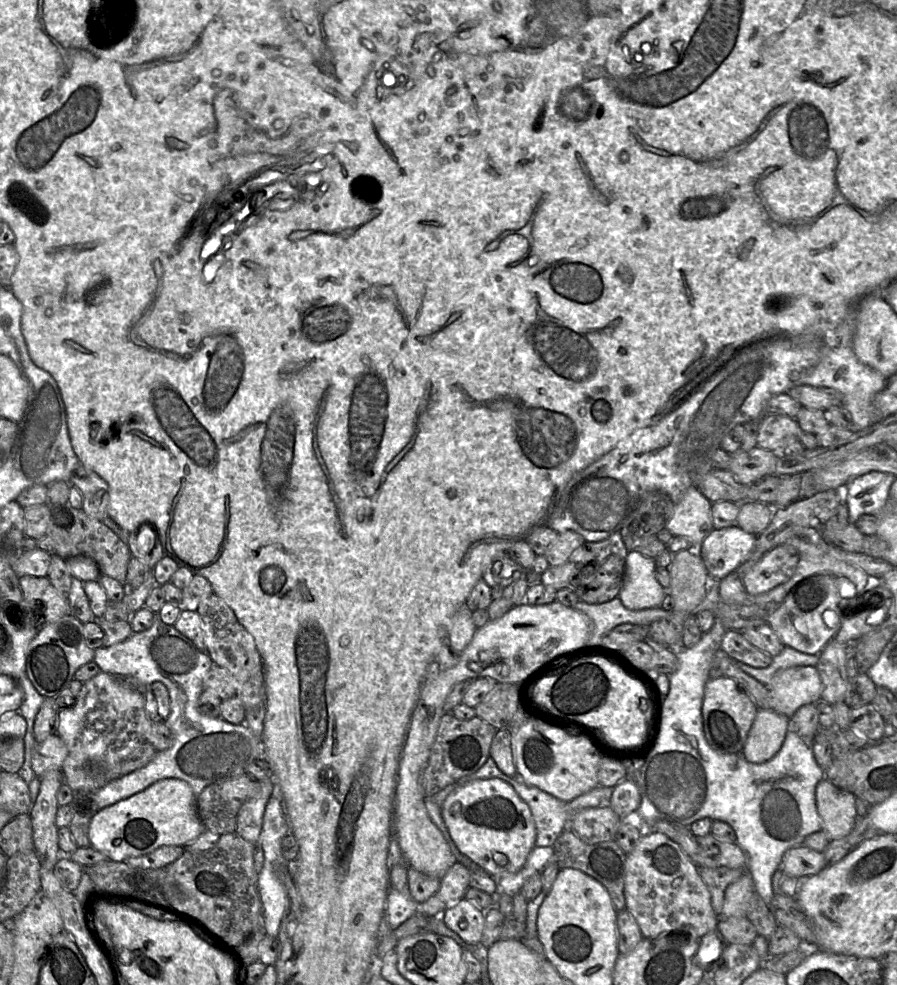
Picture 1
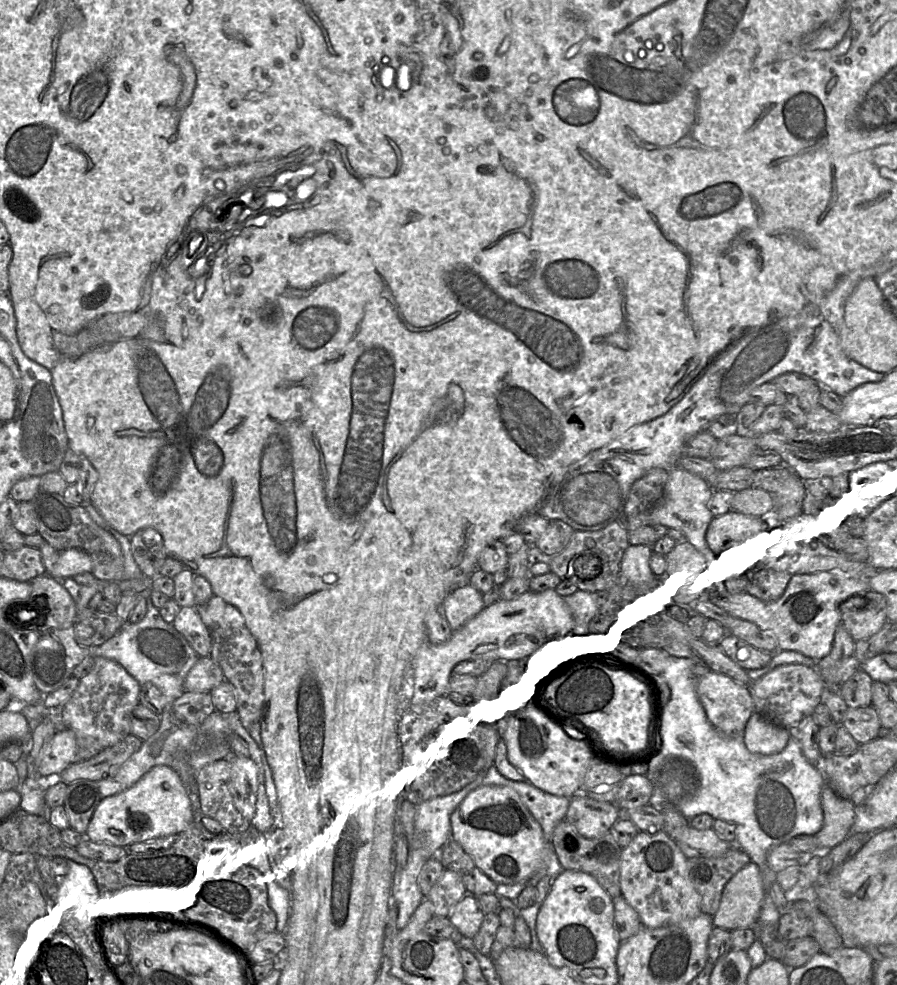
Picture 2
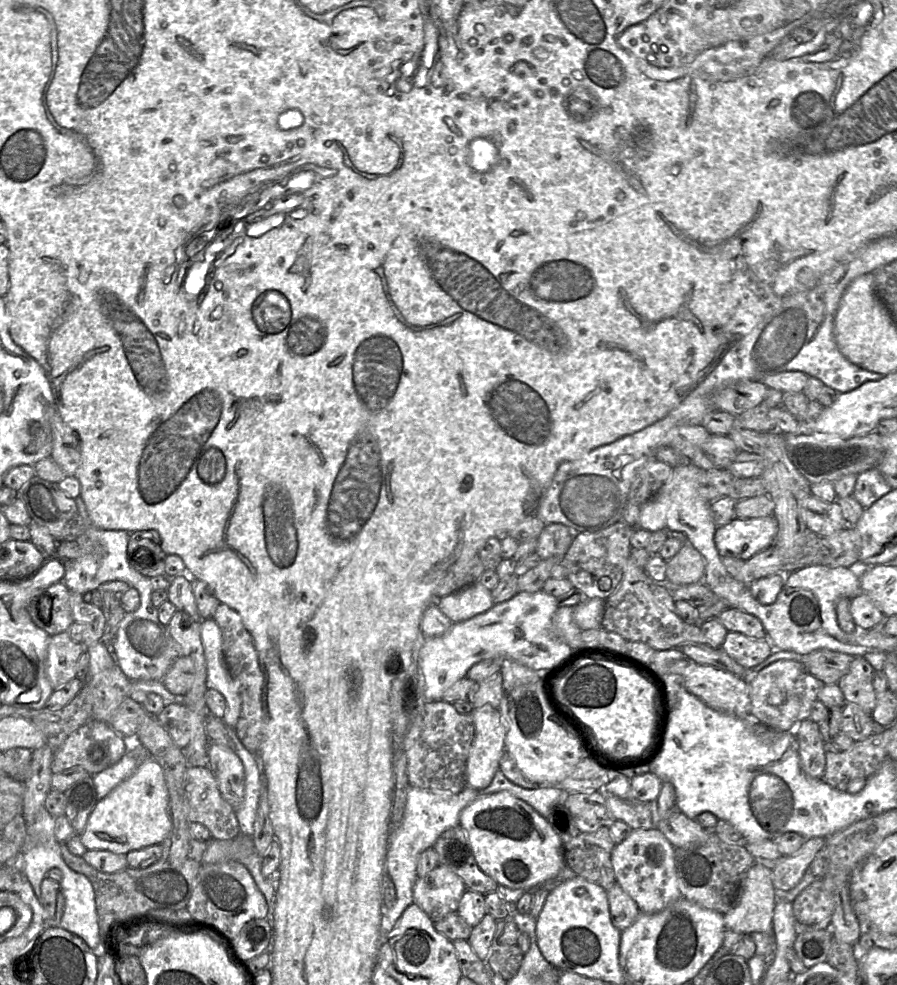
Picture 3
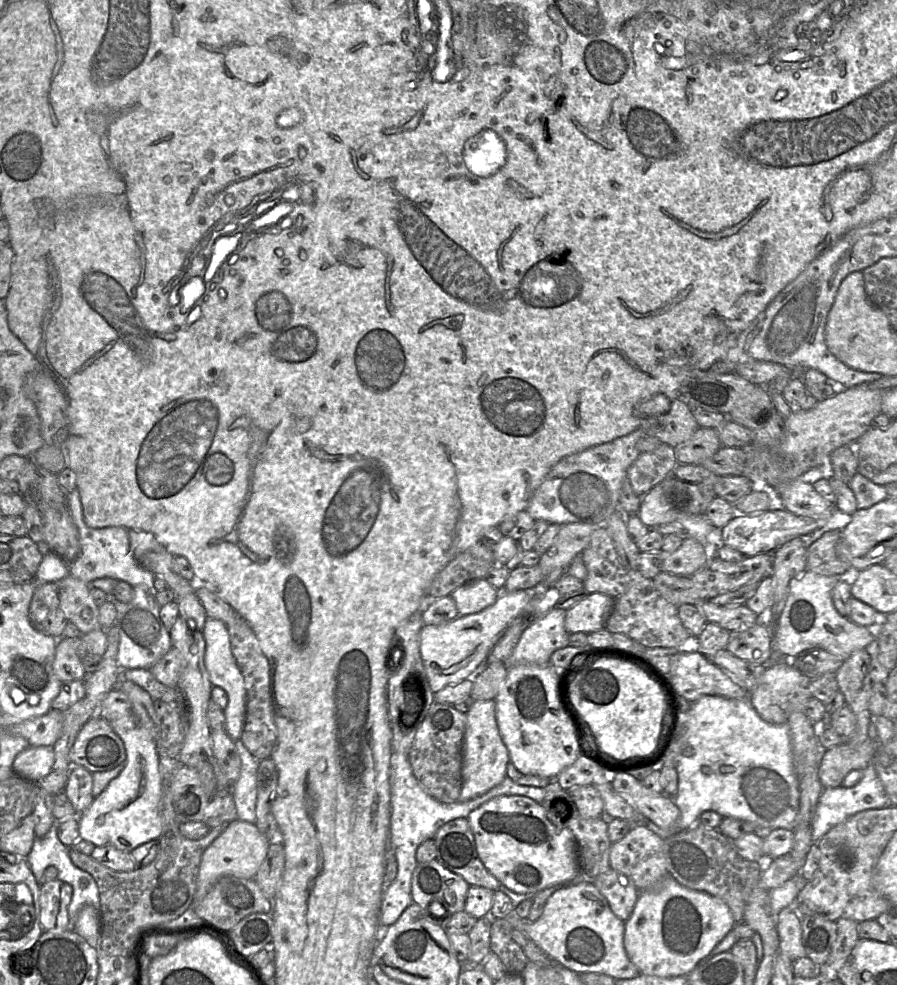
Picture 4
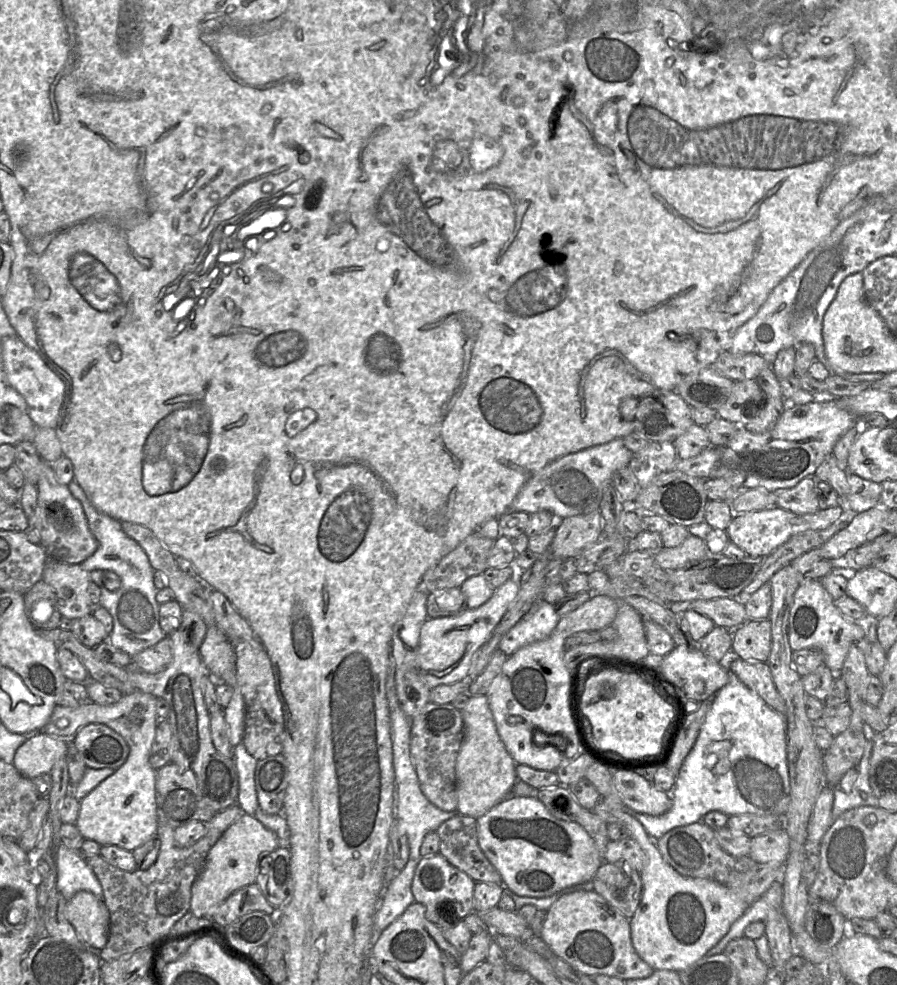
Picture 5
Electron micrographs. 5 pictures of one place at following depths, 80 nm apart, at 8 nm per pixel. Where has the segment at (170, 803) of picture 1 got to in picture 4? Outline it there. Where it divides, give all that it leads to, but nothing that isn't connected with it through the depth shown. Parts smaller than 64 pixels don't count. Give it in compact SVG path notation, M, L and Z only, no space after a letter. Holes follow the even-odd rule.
M133 713L109 722L112 729L124 743L126 759L124 769L112 779L91 805L78 816L79 836L96 847L113 846L118 850L131 852L151 840L158 840L162 833L163 786L160 776L159 756L156 740L151 732L142 726Z

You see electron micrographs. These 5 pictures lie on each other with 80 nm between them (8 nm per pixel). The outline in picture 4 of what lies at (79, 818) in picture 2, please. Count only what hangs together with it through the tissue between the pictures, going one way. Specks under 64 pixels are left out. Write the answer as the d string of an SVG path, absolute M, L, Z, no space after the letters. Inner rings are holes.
M71 765L64 793L72 803L76 816L82 814L93 802L92 787L92 773L83 766Z

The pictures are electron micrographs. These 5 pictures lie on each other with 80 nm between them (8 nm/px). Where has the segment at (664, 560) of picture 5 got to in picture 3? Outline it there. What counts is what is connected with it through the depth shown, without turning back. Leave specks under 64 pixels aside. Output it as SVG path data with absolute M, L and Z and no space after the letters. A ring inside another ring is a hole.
M690 543L682 544L680 550L666 561L667 581L675 585L702 582L705 573L705 560Z

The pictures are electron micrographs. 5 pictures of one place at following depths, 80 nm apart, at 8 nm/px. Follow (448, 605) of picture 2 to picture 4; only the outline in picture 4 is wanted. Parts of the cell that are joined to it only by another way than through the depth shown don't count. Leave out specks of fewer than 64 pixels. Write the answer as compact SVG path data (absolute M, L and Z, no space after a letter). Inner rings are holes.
M482 578L460 586L450 596L455 601L458 615L465 616L478 613L494 604L499 591Z

